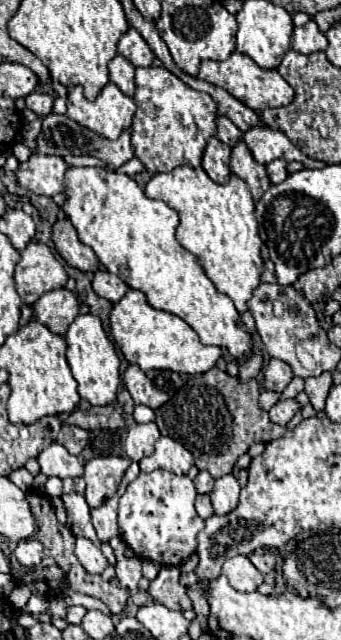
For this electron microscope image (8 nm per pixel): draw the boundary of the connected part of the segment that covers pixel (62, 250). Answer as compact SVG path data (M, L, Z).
M59 220L53 226L53 242L55 242L59 256L69 266L73 266L81 272L87 272L87 274L95 274L99 270L99 260L97 260L95 252L89 246L79 242L77 232L69 220Z

